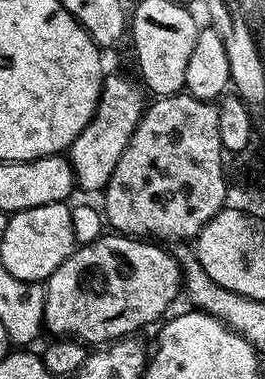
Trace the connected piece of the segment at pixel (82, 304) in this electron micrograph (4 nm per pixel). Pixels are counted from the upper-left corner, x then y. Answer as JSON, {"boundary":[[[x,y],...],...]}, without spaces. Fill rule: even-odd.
{"boundary":[[[102,234],[95,241],[88,244],[79,244],[69,258],[65,258],[65,262],[61,262],[61,266],[57,266],[57,270],[53,270],[53,274],[45,281],[47,293],[45,294],[45,314],[43,315],[43,327],[50,335],[55,338],[70,338],[78,340],[88,346],[106,346],[113,340],[121,340],[130,337],[138,328],[143,328],[146,324],[151,324],[154,320],[162,321],[168,315],[167,307],[174,302],[178,296],[181,296],[183,286],[183,270],[178,260],[170,251],[166,252],[164,245],[159,242],[148,242],[143,238],[134,236],[124,236],[122,234]]]}

